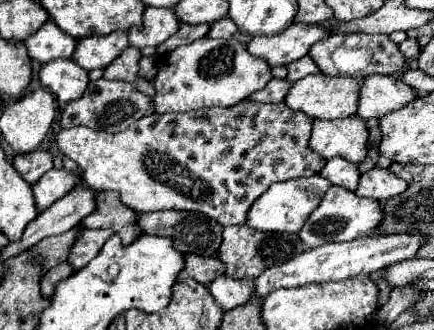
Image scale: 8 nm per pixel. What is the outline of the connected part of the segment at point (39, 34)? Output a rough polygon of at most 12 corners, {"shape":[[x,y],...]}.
{"shape":[[47,20],[25,40],[41,64],[69,58],[77,40]]}

